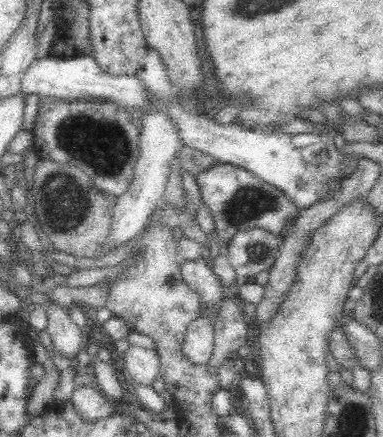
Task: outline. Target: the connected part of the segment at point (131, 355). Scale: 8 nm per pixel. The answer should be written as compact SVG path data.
M130 343L124 352L123 365L135 382L151 386L162 368L158 352L152 347L142 347Z

